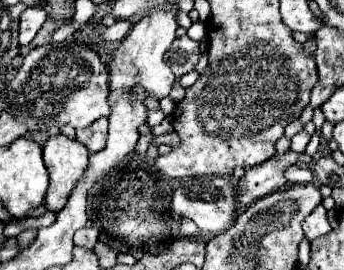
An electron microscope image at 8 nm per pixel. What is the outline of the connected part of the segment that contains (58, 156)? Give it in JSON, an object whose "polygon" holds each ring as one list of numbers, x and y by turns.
{"polygon":[[54,135,44,145,44,163,50,173,44,205,48,211,58,213,88,167,88,151,80,141,72,141,66,135]]}

